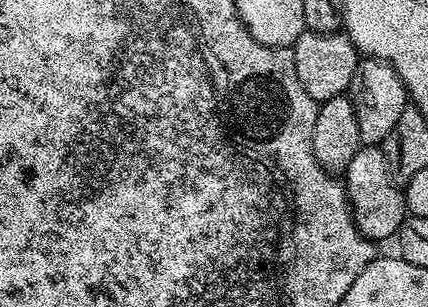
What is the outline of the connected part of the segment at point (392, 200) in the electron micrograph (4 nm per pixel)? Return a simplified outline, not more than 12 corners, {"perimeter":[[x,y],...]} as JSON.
{"perimeter":[[360,145],[345,185],[359,233],[394,239],[404,191],[379,146]]}

